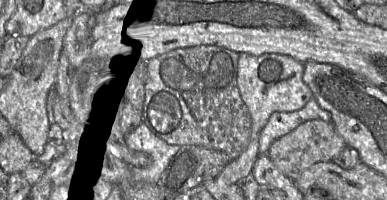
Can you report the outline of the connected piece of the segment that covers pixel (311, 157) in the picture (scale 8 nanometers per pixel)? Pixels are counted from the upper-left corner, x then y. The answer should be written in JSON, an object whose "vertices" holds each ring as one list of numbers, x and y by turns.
{"vertices":[[309,120,275,140,268,151,274,165,287,177,296,180,306,169,319,162,333,161,346,147,332,122]]}

